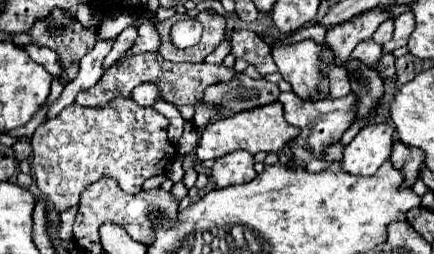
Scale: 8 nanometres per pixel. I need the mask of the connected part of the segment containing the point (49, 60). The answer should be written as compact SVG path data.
M34 43L24 45L24 49L26 49L26 53L30 55L30 59L36 61L36 63L40 63L40 65L44 65L48 73L52 73L54 77L60 77L60 75L62 75L62 69L58 67L58 55L56 55L52 49L48 49L48 47L38 47L38 45L34 45Z

